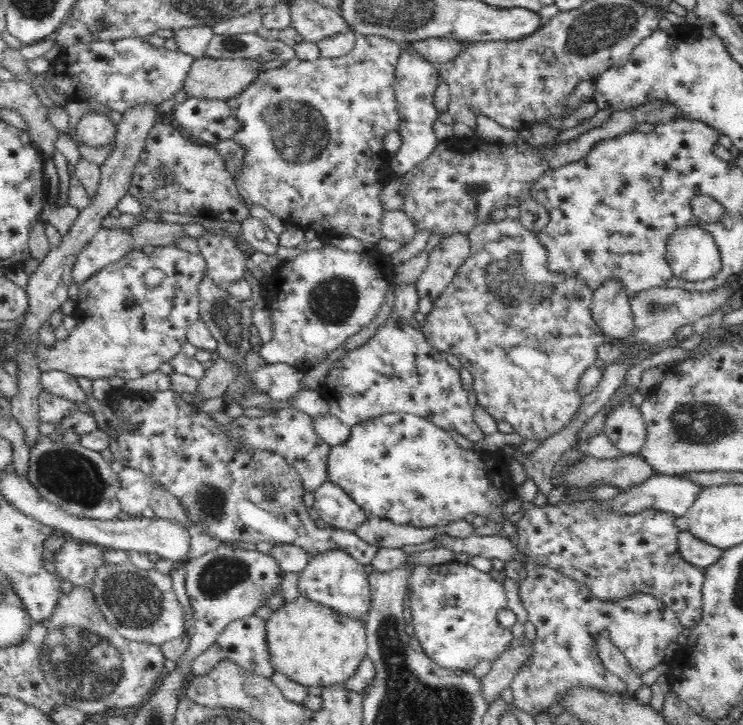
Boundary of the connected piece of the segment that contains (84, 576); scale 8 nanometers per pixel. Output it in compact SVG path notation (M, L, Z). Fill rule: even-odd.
M78 539L66 541L54 554L56 574L76 586L88 587L98 565L106 563L101 545Z

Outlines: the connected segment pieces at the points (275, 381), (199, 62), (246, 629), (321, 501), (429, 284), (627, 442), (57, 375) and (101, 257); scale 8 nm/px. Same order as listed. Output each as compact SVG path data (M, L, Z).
M285 363L267 364L255 370L255 384L274 401L288 400L300 390L303 376Z
M194 59L183 82L183 96L227 101L257 77L260 66L261 63L248 59Z
M251 614L232 620L218 635L222 656L248 672L271 678L275 670L269 661L265 620Z
M328 479L314 492L314 500L313 508L318 511L319 518L338 529L354 531L362 521L368 519L346 491Z
M455 234L440 241L428 253L428 266L413 284L419 298L435 301L456 276L470 252L471 244L466 234Z
M632 402L623 403L606 418L605 434L608 441L626 454L638 455L644 447L647 429L640 408Z
M52 370L44 372L40 376L41 393L48 393L59 398L84 404L87 402L84 388L80 388L78 378L71 376L68 372Z
M102 227L94 238L82 249L71 270L71 279L76 286L82 286L90 276L101 268L116 262L130 252L131 238L128 228L108 229Z

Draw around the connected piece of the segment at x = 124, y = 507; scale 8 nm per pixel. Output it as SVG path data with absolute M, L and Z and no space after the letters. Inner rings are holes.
M124 467L119 472L119 479L121 487L117 498L121 503L121 510L132 517L142 517L144 510L150 507L150 477L137 468Z

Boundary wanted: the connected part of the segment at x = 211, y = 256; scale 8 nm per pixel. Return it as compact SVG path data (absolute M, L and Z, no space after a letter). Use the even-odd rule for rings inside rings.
M210 232L197 238L200 254L207 266L207 275L218 288L227 290L232 282L244 278L250 261L230 234Z

